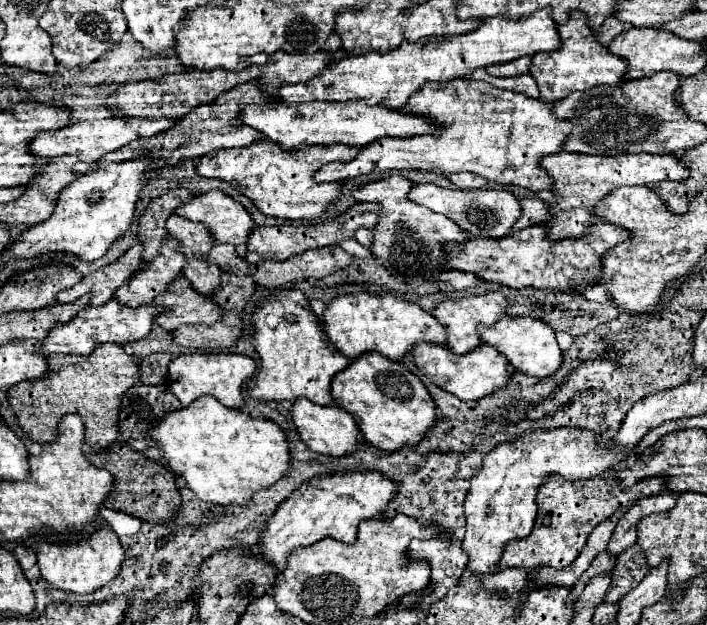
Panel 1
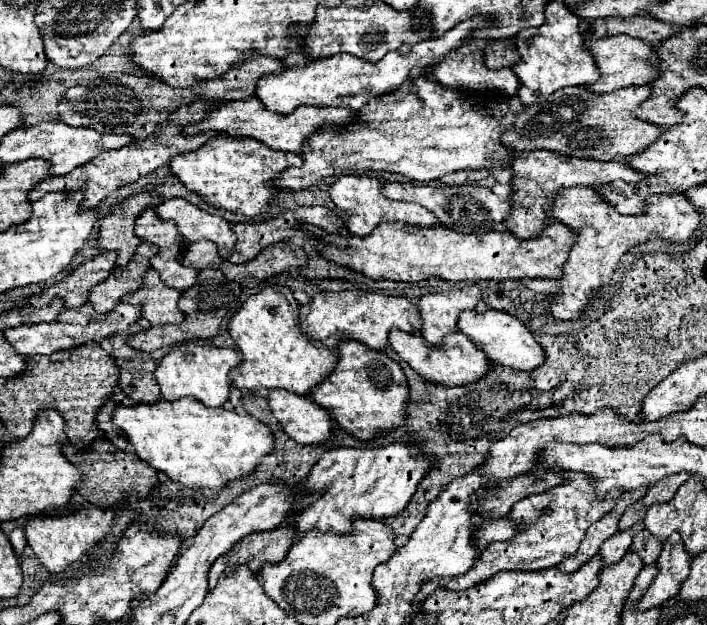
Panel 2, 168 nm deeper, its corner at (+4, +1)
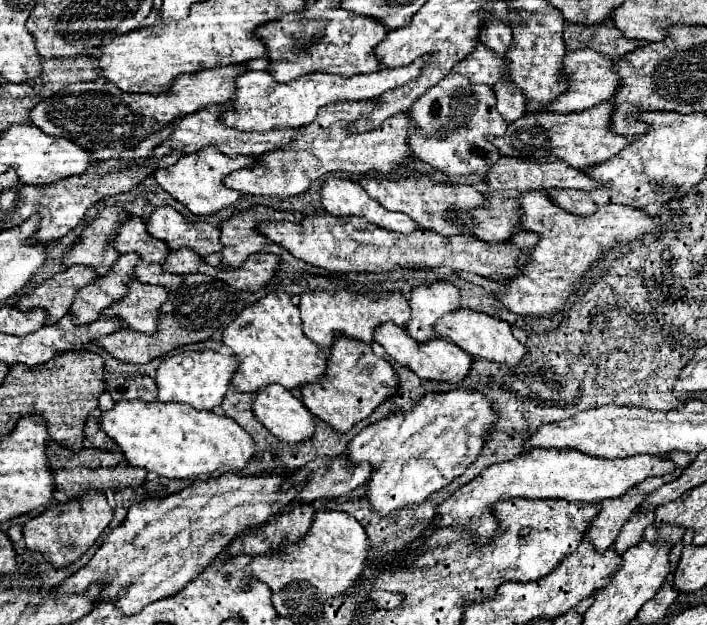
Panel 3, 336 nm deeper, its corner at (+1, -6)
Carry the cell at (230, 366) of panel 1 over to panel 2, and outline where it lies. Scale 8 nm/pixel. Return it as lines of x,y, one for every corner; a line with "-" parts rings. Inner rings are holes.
184,343
160,361
154,377
160,385
162,399
174,401
180,397
194,397
208,407
222,407
228,401
228,391
230,391
228,373
240,363
242,363
242,357
234,349
210,347
210,345
202,347
194,343

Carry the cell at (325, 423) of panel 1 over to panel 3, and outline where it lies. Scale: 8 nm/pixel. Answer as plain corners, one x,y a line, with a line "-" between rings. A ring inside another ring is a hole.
279,384
255,392
251,404
255,418
281,442
303,442
313,436
315,418
299,398

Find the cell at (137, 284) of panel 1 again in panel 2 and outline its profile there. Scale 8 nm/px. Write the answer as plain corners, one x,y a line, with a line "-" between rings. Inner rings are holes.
148,241
140,243
132,261
122,267
120,273
112,273
112,277
108,277
104,283
94,285
94,289
90,289
90,303
94,309
98,313
108,313
122,301
124,295
136,291
142,283
142,273
150,269
150,257
154,257
154,253
158,253
156,245
150,245

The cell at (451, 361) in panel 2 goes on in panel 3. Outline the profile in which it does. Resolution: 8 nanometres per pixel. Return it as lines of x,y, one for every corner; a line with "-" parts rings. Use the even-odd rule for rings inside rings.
385,322
385,324
379,324
375,328
375,342
381,344
385,348
385,352
395,362
399,362
401,366
407,366
409,370
413,370
423,380
459,382
469,374
469,368
471,368
471,356
465,354
459,346
455,346
447,338
433,338
433,340
427,340
427,342
417,342
411,336
407,336
405,328
401,328
393,322

